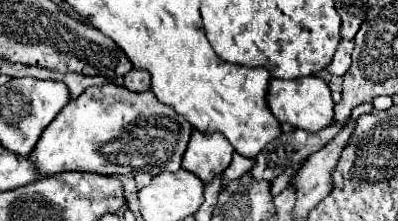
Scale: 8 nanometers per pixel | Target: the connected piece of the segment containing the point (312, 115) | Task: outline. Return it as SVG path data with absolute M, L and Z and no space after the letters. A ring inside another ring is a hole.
M305 76L295 80L271 80L267 92L267 104L279 122L289 122L307 132L319 132L331 126L335 120L333 112L335 104L331 100L331 90L319 76Z

